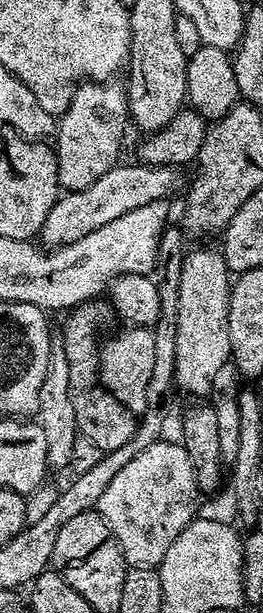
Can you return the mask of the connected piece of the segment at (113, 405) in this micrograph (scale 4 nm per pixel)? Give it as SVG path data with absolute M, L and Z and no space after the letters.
M94 300L83 302L68 311L65 322L65 359L67 368L71 368L71 405L75 407L75 420L80 437L91 440L95 448L102 452L118 450L127 440L131 440L138 419L111 392L105 389L99 381L99 341L97 337L101 329L115 318L115 311L108 301Z

